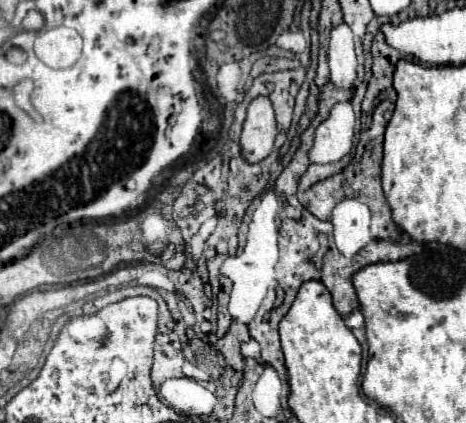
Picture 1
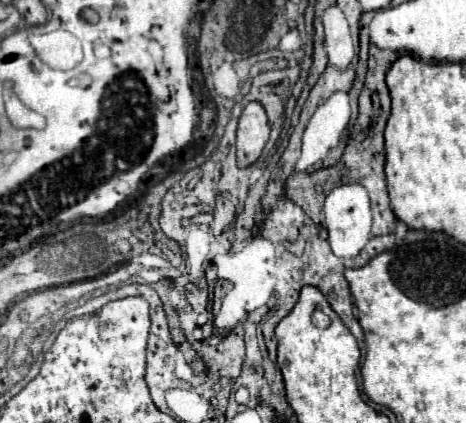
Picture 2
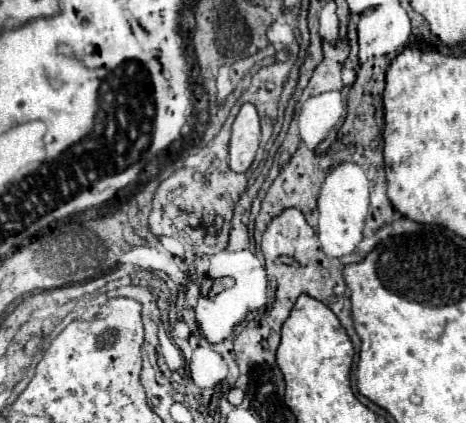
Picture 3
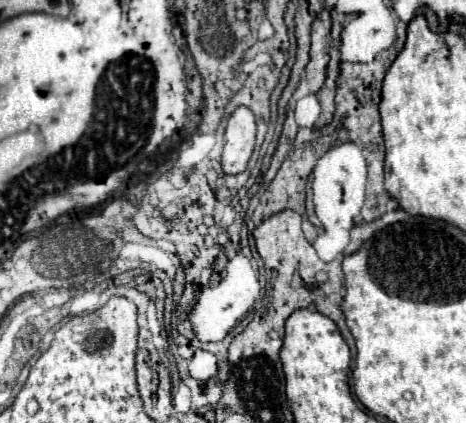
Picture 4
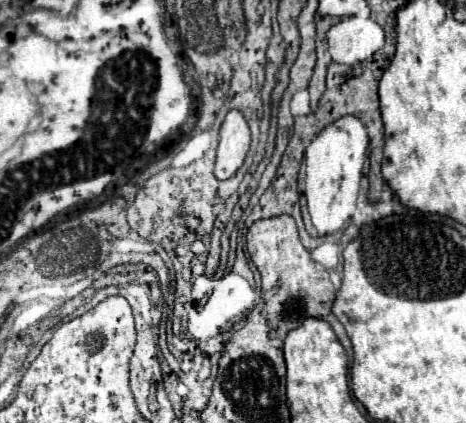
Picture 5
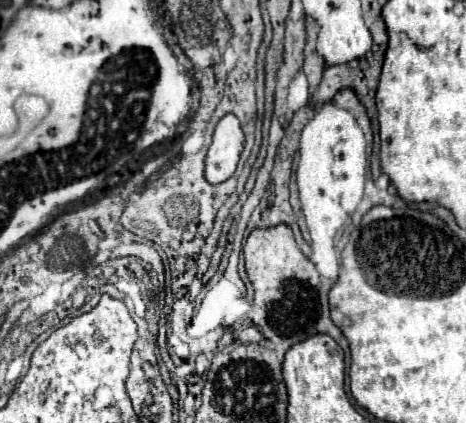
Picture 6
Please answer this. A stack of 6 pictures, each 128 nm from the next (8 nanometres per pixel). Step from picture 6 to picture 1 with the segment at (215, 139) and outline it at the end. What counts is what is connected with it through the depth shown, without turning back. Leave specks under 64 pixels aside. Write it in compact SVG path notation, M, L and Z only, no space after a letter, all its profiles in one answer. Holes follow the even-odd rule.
M258 96L256 100L250 102L242 126L240 150L244 160L250 164L264 160L272 152L276 134L278 130L276 130L272 102L266 96Z

